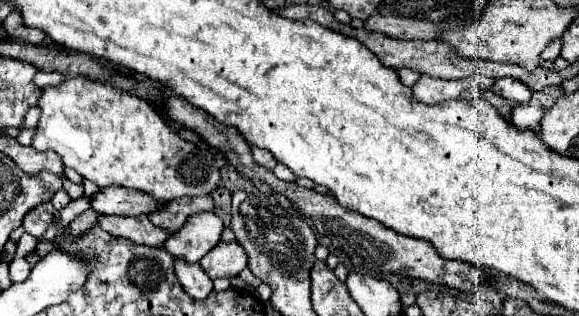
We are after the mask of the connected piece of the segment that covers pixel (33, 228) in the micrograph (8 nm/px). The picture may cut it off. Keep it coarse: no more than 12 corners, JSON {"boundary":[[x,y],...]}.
{"boundary":[[52,203],[32,209],[22,227],[40,239],[54,217]]}

